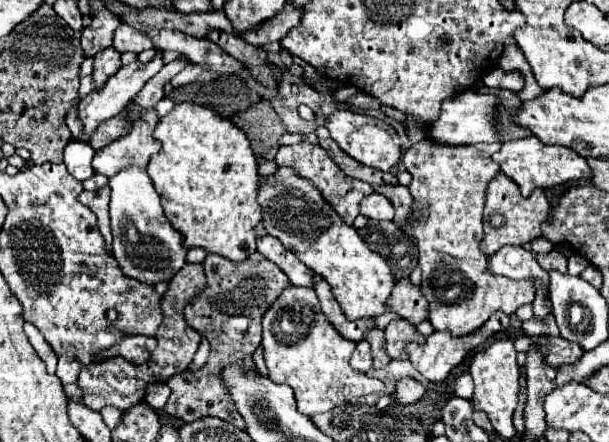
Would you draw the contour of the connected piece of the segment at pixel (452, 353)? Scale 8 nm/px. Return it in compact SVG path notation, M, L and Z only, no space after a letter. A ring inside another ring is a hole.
M496 311L496 313L488 319L488 323L484 323L478 331L474 331L474 333L470 333L470 335L452 339L446 331L434 331L432 335L426 337L426 343L424 343L424 345L410 343L410 345L406 347L406 353L408 353L408 359L412 361L412 365L414 365L428 381L438 383L438 381L444 381L444 379L448 377L448 373L450 373L456 365L460 365L460 363L464 361L464 357L468 355L470 349L476 349L476 347L482 345L488 337L492 337L492 335L498 333L498 331L504 331L506 327L508 327L508 315L504 315L502 311Z

